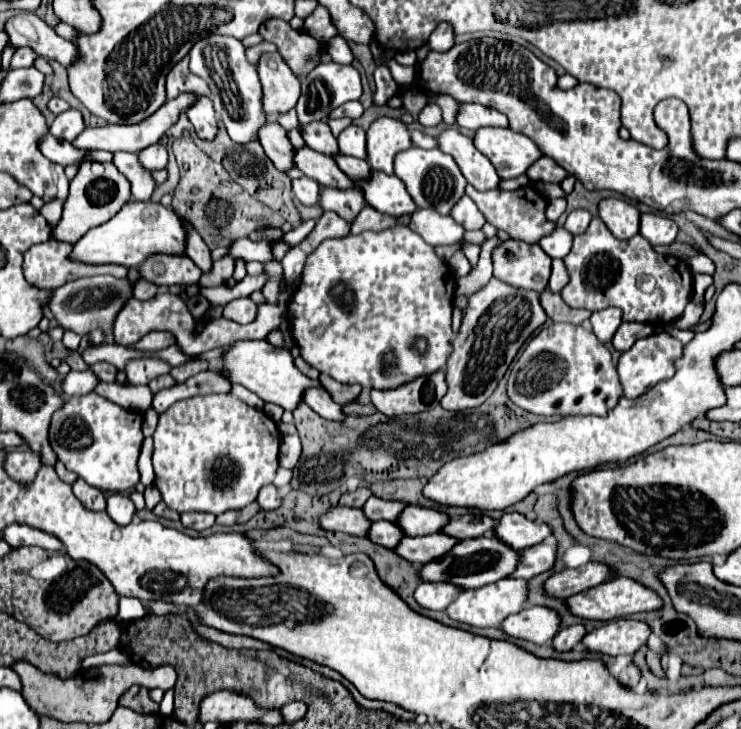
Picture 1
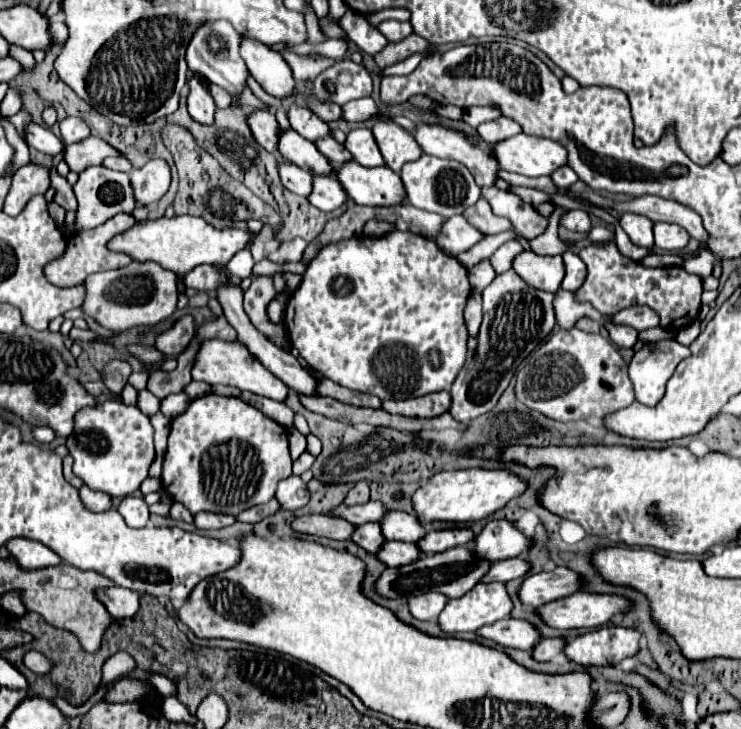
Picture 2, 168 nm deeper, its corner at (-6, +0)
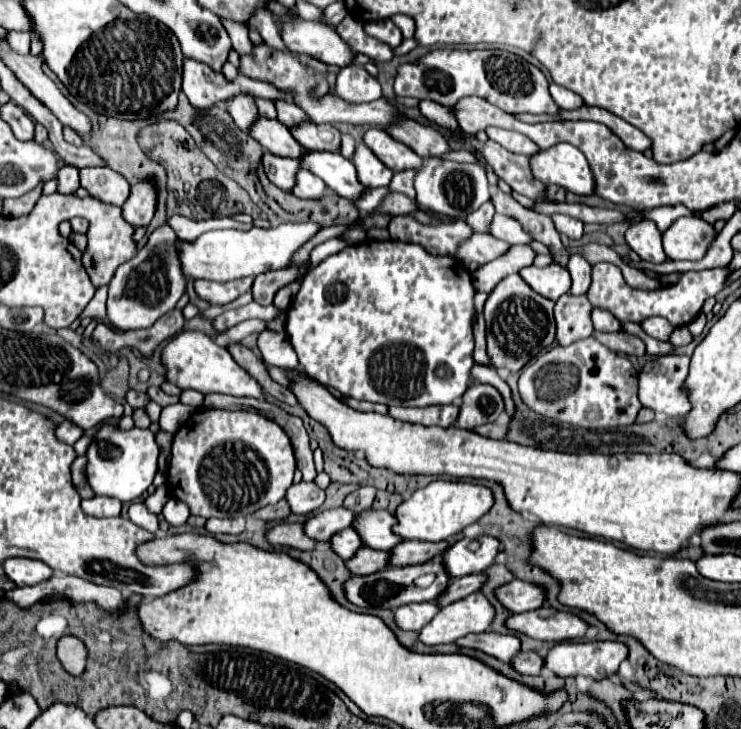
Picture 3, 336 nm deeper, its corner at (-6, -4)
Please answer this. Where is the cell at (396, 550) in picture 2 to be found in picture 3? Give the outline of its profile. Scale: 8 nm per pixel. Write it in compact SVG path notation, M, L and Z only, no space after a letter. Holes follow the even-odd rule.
M361 547L361 551L357 551L353 559L347 559L345 565L349 567L351 575L371 575L373 571L379 571L389 565L389 553Z

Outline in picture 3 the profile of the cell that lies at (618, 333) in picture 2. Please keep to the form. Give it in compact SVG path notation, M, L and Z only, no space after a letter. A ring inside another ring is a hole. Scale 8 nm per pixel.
M593 307L593 325L597 331L619 331L621 325L619 321L607 311L607 309L599 309L599 307Z

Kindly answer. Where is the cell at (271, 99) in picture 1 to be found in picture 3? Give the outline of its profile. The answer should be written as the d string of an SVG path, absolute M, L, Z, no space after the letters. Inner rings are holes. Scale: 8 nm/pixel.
M221 19L223 27L227 29L229 37L231 37L231 43L233 43L233 49L239 53L239 55L249 55L253 51L253 43L249 39L249 31L243 23L237 23L237 21L231 21L231 19Z

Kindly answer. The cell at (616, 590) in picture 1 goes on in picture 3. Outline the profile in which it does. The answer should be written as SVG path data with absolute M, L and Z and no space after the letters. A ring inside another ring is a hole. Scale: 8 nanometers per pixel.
M541 607L535 611L509 615L505 627L513 633L523 633L531 639L541 641L567 641L585 637L587 623L569 611L557 611L551 607Z

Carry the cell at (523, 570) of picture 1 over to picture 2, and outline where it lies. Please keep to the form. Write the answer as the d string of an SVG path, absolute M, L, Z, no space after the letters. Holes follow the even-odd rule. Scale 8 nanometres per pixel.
M513 557L513 559L505 559L501 563L493 563L489 573L481 579L483 583L491 583L491 581L511 581L511 579L519 579L525 577L531 569L531 563L523 557Z

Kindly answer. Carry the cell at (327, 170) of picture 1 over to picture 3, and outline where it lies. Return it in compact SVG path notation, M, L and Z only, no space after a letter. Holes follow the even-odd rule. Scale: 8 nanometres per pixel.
M259 115L257 123L253 123L253 127L249 127L249 135L253 139L257 139L263 145L263 149L267 149L275 155L301 159L301 155L305 153L305 149L301 149L301 145L293 139L289 129L285 125L281 125L277 119L267 119L267 117Z

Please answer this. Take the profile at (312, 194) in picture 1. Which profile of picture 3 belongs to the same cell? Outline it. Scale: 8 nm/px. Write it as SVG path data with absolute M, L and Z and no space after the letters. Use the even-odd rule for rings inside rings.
M269 151L263 153L263 169L267 173L267 177L271 179L271 183L275 183L277 187L291 191L291 187L295 185L295 173L299 171L299 161L297 159L289 159L289 157L279 157L273 155Z

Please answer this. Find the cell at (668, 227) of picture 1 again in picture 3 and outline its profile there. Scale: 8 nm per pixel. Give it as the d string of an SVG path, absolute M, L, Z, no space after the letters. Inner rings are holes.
M695 215L681 217L663 233L663 249L669 259L699 261L705 257L705 251L715 237L715 227L705 219Z

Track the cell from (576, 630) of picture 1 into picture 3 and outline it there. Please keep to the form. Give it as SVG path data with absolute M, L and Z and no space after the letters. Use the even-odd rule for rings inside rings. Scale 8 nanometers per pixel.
M521 651L513 657L511 661L513 669L517 673L523 673L523 675L537 675L543 667L543 657L539 657L535 651Z

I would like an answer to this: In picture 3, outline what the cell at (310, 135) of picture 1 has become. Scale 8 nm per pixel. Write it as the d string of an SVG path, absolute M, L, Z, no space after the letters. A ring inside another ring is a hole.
M281 101L281 103L277 103L275 107L277 107L277 113L279 113L277 119L279 119L283 125L287 125L287 127L299 125L301 121L307 119L307 115L305 115L299 107L295 107L293 103L285 103L285 101Z

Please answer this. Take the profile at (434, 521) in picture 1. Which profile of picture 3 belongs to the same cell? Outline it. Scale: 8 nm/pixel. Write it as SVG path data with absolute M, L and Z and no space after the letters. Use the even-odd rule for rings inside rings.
M361 511L357 513L357 519L353 521L353 529L361 533L361 543L365 547L377 549L377 551L389 551L393 549L401 539L391 531L393 523L397 523L395 515L389 511Z

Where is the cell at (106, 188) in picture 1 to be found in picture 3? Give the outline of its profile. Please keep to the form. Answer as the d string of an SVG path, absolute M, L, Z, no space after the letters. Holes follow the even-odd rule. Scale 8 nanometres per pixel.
M85 167L79 171L81 187L103 203L123 205L129 197L129 183L123 175L117 175L109 167Z

